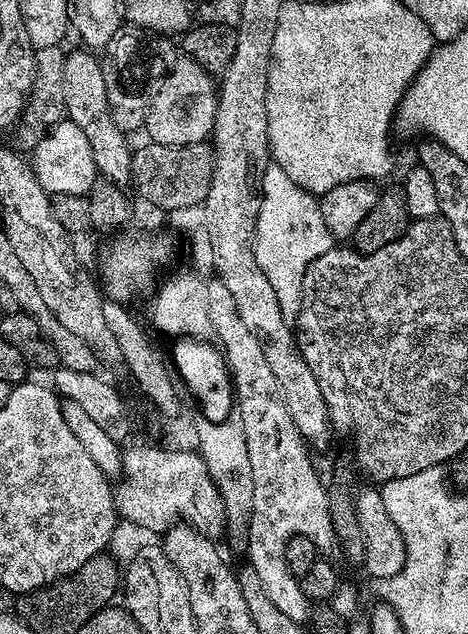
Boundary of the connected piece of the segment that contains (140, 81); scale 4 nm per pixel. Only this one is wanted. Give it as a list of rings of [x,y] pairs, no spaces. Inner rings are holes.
[[[127,26],[115,33],[112,41],[108,41],[104,48],[100,62],[104,73],[104,85],[108,89],[108,105],[112,121],[116,121],[116,125],[122,131],[133,133],[137,127],[139,130],[145,124],[150,108],[150,96],[156,87],[154,75],[161,76],[164,71],[162,63],[171,62],[170,43],[171,40],[167,36]]]

